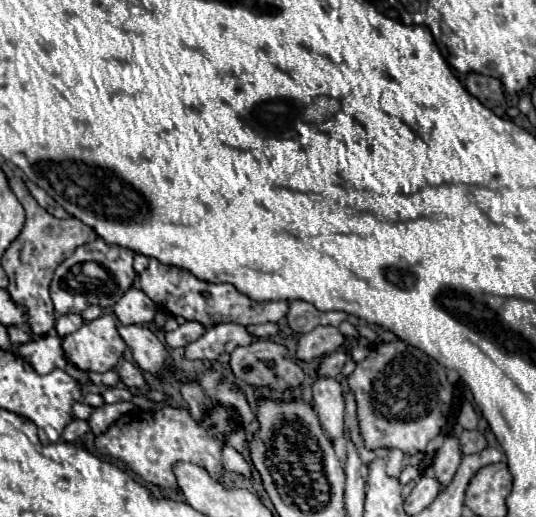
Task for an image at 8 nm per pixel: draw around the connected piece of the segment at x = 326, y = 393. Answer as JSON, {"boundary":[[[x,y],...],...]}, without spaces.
{"boundary":[[[316,379],[314,389],[314,409],[318,413],[320,425],[330,441],[338,439],[344,429],[344,397],[342,387],[336,379]]]}

